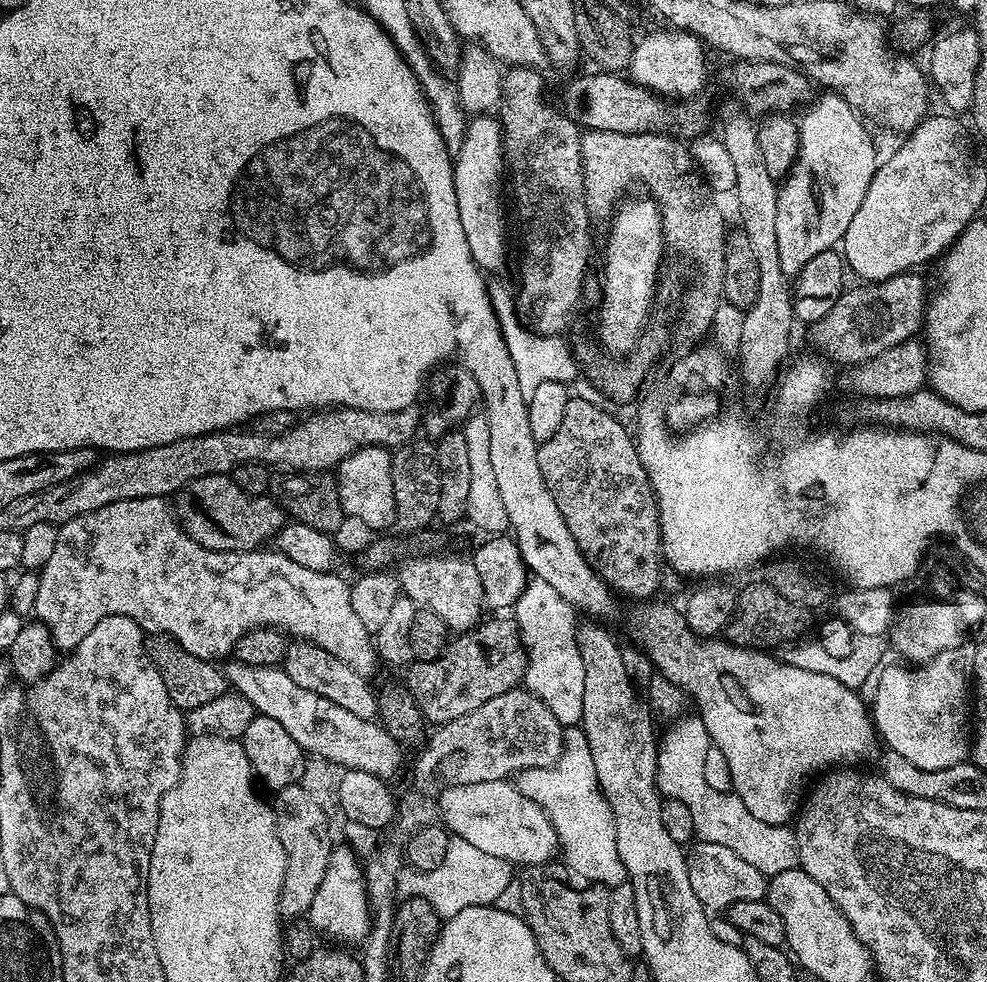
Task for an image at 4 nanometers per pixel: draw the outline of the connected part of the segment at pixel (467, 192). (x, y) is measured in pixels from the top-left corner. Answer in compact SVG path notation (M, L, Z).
M473 115L467 121L462 146L454 154L452 165L454 174L454 194L458 198L458 218L462 222L462 231L466 233L466 243L470 245L470 254L476 265L485 273L500 272L504 268L504 251L508 248L508 232L504 229L504 204L500 201L500 179L506 176L504 158L504 132L495 115Z

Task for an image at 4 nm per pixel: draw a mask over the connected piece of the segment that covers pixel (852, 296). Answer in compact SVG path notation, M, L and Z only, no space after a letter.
M909 270L885 280L861 283L861 288L849 287L840 295L838 302L830 306L830 314L826 314L826 318L818 318L818 322L807 325L808 340L817 348L813 349L829 361L855 366L882 354L882 350L890 350L890 346L913 339L923 329L926 305L930 299L929 289L924 289L923 278L916 275L920 274Z

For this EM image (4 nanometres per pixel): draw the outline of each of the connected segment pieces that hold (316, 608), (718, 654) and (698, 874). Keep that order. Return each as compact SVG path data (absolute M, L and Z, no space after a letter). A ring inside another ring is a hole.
M162 496L134 498L126 502L110 502L110 506L102 506L102 510L82 514L70 522L59 525L58 542L54 542L54 550L50 554L46 566L39 569L38 572L40 581L36 584L35 616L39 623L45 624L50 630L52 643L56 645L57 649L71 650L76 648L78 642L82 642L82 638L86 638L86 634L90 634L90 630L94 630L94 626L99 620L107 616L130 618L134 622L138 622L138 626L144 633L171 636L182 646L182 650L190 650L190 654L213 662L219 661L219 656L224 656L227 652L229 655L235 649L238 638L242 638L242 634L246 634L255 628L279 628L281 632L295 638L297 641L316 644L322 650L334 654L334 658L338 658L343 664L350 666L350 670L354 670L354 674L372 678L372 675L376 672L376 664L378 665L376 646L373 637L366 630L366 626L362 626L361 620L356 616L354 605L350 602L352 586L347 579L344 581L342 577L336 576L335 571L306 570L306 566L298 566L298 562L286 558L286 554L275 550L269 550L269 552L264 552L268 550L254 552L215 552L210 550L206 546L194 542L194 538L190 538L190 534L186 534L186 530L179 522L175 507L168 503L169 501Z
M640 602L633 607L636 609L628 616L629 641L642 646L652 659L653 669L676 684L691 703L696 703L695 711L706 726L711 747L722 750L730 766L731 791L754 818L767 824L787 825L797 815L813 777L837 766L855 765L855 760L864 760L875 750L876 726L869 705L857 689L830 678L830 674L814 674L814 670L790 666L764 650L739 648L724 638L701 639L690 630L679 607L656 603Z
M705 840L693 843L691 848L687 853L690 886L698 902L702 902L706 910L720 914L734 902L754 902L765 899L769 877L764 876L762 870L750 866L750 862L746 862L738 854L734 854L734 850L730 850L727 846L718 846L718 842Z

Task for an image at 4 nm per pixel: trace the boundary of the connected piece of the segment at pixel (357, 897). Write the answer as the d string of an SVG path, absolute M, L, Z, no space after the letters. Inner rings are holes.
M333 847L330 862L326 866L326 874L322 878L322 886L318 886L318 891L314 893L314 902L310 902L310 910L306 917L312 924L314 932L321 937L329 936L332 939L329 941L339 942L344 946L363 945L364 939L368 936L369 926L372 924L372 916L368 910L364 864L361 857L351 848Z

